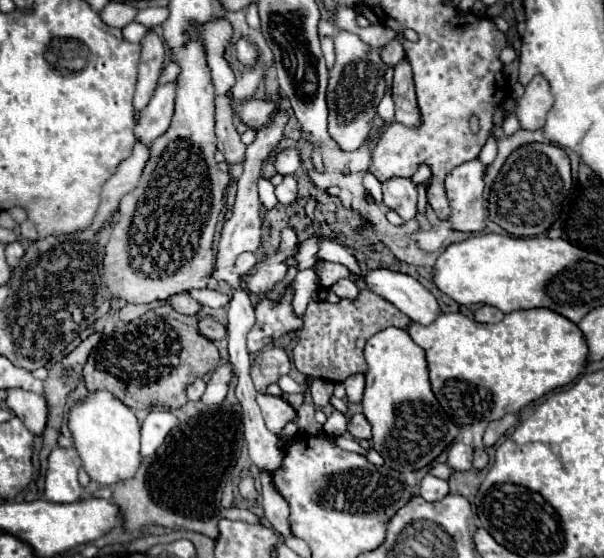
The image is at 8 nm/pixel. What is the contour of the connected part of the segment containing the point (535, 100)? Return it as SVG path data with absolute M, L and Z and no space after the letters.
M536 75L528 87L526 93L516 103L516 117L520 121L520 127L526 131L542 129L546 123L546 113L550 111L554 103L554 97L550 93L550 85L542 75Z

